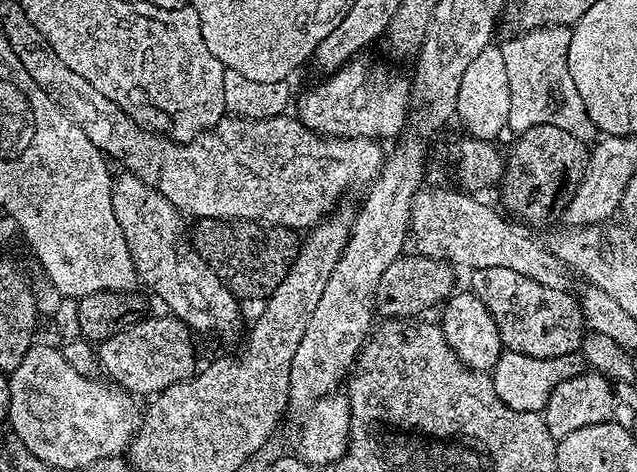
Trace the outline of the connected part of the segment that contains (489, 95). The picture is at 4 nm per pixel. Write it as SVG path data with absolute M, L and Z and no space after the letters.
M491 44L480 50L460 80L455 115L466 128L467 135L475 140L497 141L498 136L507 131L511 110L512 86L506 68L502 48Z

